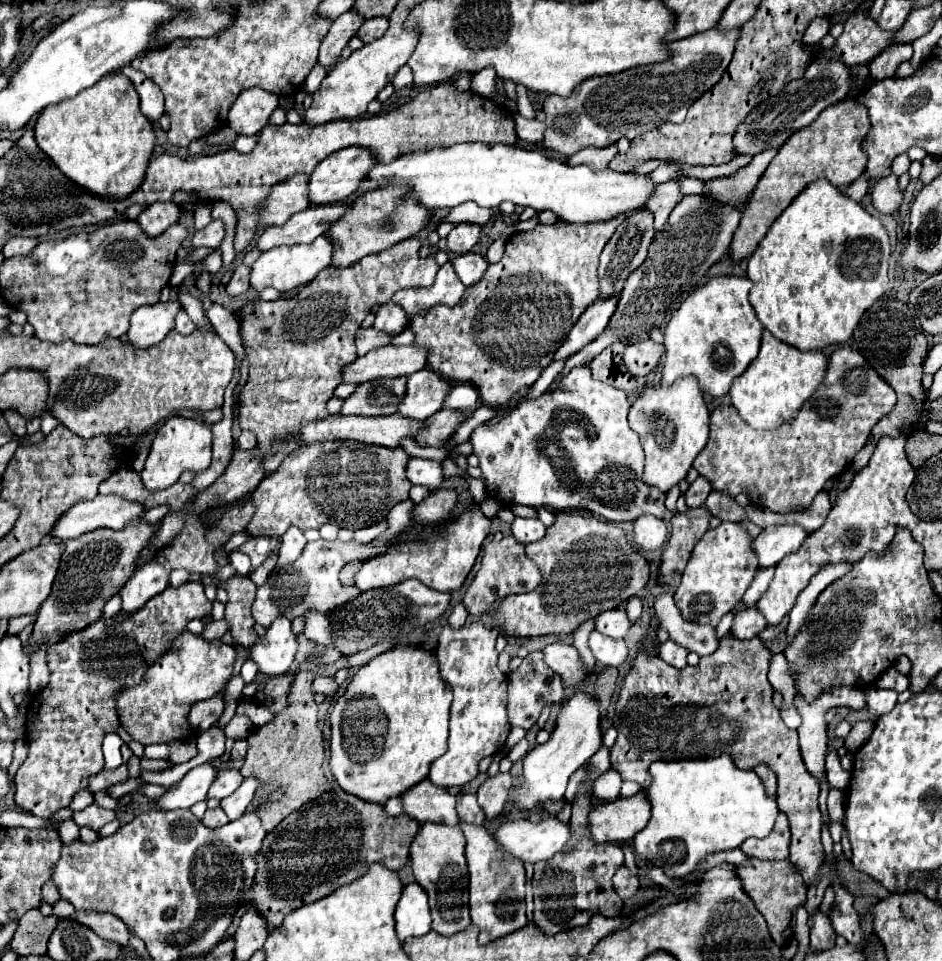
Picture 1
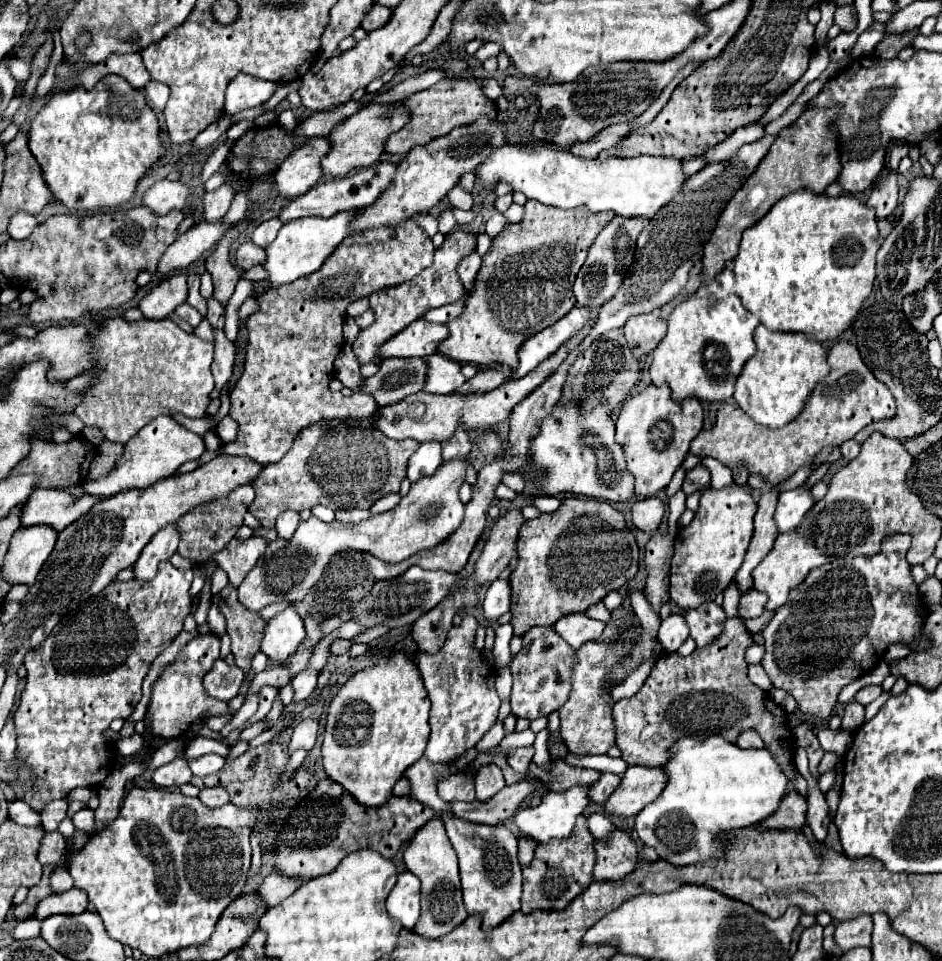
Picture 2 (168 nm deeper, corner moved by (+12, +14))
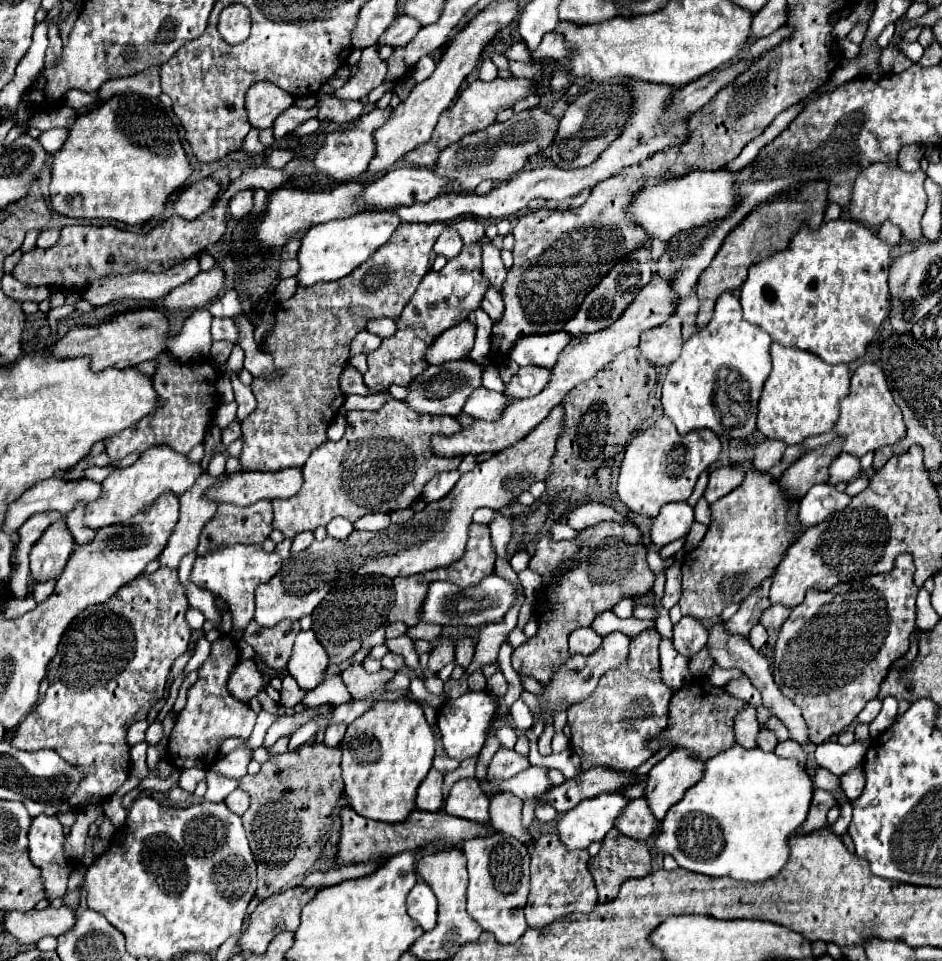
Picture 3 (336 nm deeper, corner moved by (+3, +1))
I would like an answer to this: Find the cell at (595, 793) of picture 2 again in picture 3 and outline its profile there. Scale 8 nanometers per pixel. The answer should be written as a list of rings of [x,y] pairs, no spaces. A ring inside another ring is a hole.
[[[637,798],[629,802],[627,810],[623,812],[623,818],[619,818],[617,822],[617,830],[625,836],[647,842],[659,830],[659,820],[653,816],[647,800]]]

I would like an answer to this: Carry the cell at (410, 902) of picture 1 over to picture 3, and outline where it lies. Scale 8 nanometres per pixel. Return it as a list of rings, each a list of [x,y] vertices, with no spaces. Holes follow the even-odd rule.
[[[419,880],[407,896],[407,912],[423,930],[433,930],[437,924],[437,898],[429,884]]]

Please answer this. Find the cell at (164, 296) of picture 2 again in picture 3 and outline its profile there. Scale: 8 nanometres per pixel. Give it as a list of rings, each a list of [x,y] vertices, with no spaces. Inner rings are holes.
[[[215,266],[209,272],[199,272],[187,284],[181,284],[175,290],[171,290],[165,296],[163,306],[167,312],[203,308],[205,304],[215,300],[223,288],[225,288],[225,272],[219,266]]]

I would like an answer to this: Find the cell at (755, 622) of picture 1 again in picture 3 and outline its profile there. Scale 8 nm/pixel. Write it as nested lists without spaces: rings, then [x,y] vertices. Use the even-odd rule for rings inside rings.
[[[775,604],[775,606],[769,606],[765,612],[763,612],[763,618],[761,618],[761,624],[765,628],[781,628],[783,622],[789,618],[791,614],[791,608],[783,606],[783,604]]]

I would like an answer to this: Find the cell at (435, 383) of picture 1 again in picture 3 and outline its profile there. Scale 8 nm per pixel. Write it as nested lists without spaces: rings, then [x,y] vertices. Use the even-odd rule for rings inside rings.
[[[479,388],[465,402],[463,412],[471,414],[473,418],[495,422],[495,420],[499,420],[499,416],[503,414],[503,410],[507,406],[509,406],[509,398],[503,392],[493,392],[493,390],[487,390],[487,388]]]

